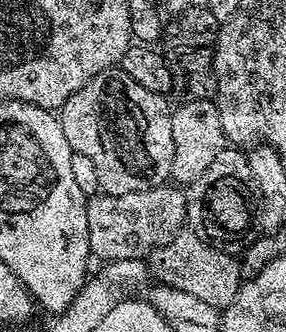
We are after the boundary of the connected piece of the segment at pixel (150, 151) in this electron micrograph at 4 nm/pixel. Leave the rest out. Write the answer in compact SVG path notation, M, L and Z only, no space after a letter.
M120 69L100 71L91 77L59 108L59 118L63 137L67 137L69 146L79 155L89 155L95 161L97 186L102 192L117 195L131 193L164 184L172 174L174 159L174 142L171 141L170 114L171 105L162 92L139 85Z

